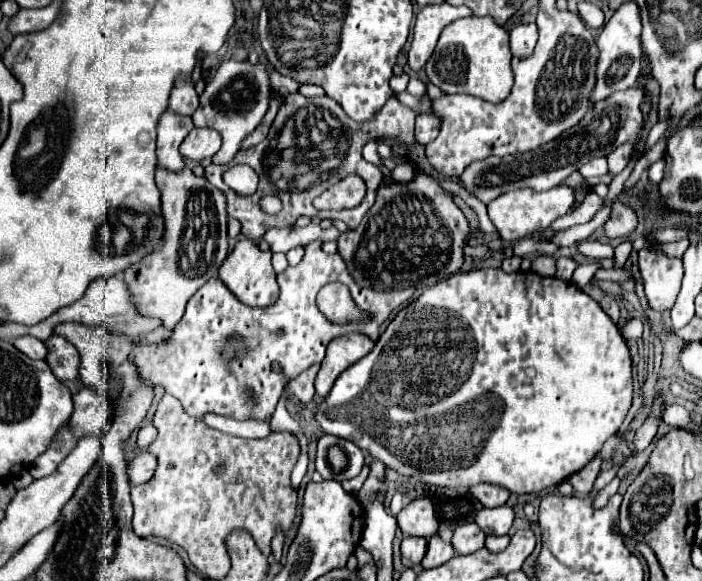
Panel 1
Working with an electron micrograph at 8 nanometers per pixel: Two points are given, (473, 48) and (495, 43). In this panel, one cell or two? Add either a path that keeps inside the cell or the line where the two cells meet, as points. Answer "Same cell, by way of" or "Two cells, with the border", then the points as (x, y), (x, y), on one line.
Same cell, by way of (484, 53)

